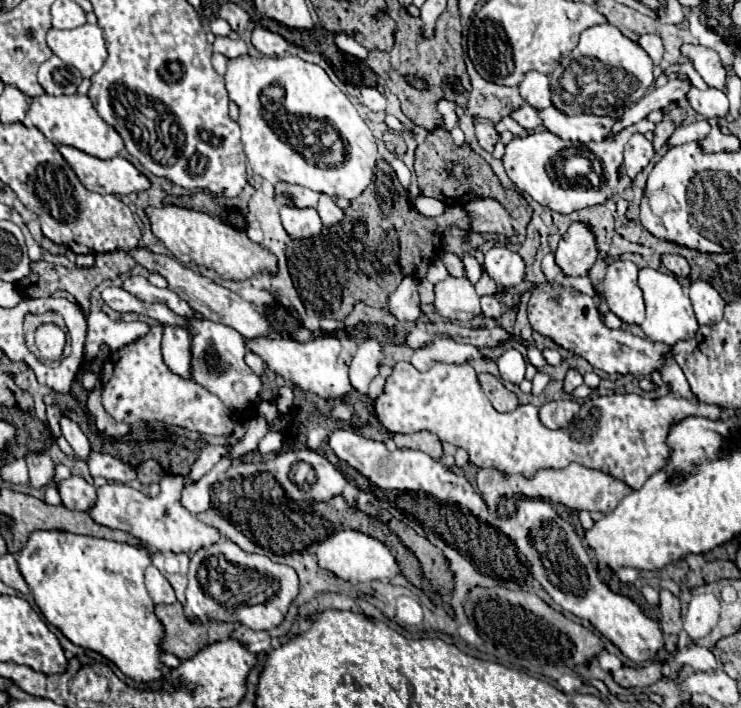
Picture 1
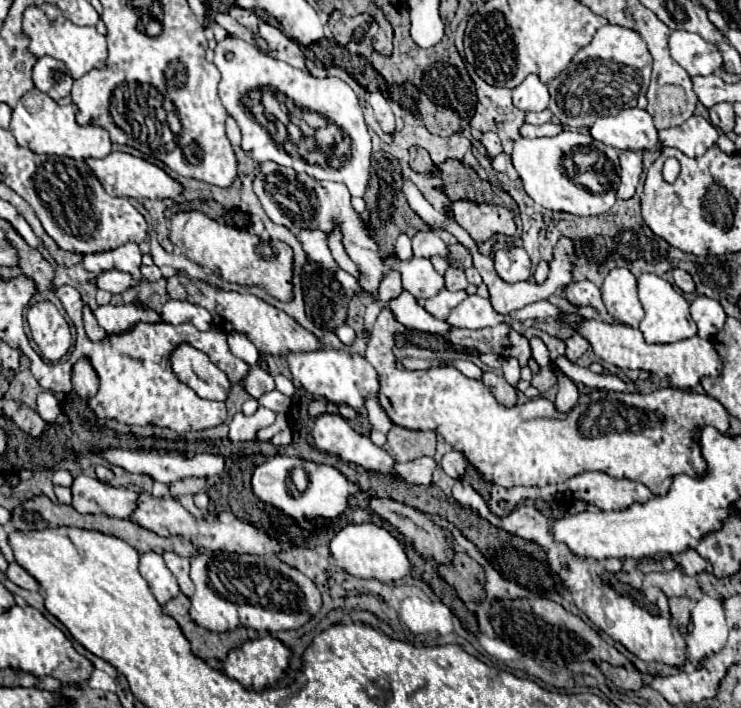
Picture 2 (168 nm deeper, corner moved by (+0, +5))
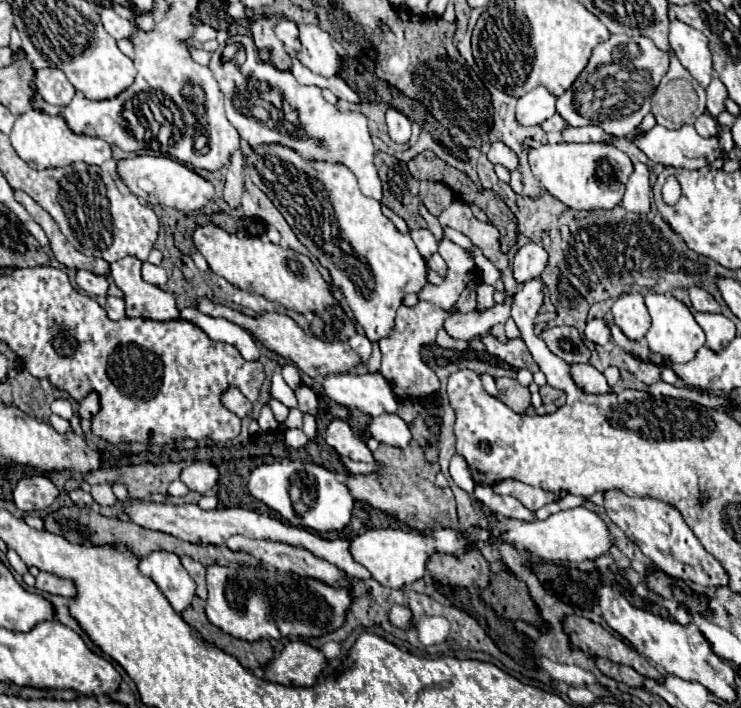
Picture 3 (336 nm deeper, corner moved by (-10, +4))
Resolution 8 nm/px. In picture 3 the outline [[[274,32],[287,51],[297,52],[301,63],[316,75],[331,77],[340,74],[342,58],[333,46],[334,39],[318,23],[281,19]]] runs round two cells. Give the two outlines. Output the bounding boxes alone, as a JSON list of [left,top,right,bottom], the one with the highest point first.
[[274,19,301,52],[297,22,342,77]]

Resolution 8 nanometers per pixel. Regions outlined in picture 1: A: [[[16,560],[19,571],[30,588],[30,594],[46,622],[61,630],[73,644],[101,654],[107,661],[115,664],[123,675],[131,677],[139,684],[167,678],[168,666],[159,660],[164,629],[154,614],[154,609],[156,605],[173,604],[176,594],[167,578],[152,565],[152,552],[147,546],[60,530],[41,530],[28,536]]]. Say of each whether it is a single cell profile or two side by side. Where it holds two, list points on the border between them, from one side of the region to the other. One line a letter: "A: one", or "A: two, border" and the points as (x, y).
A: two, border (151, 565), (143, 572), (143, 582), (146, 592), (155, 605)

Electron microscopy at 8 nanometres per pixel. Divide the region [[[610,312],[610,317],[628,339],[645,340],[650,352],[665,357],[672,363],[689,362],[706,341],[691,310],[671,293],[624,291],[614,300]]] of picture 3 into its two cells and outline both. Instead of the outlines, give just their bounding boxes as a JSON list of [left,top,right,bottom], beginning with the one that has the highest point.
[[610,291,651,341],[643,291,706,363]]

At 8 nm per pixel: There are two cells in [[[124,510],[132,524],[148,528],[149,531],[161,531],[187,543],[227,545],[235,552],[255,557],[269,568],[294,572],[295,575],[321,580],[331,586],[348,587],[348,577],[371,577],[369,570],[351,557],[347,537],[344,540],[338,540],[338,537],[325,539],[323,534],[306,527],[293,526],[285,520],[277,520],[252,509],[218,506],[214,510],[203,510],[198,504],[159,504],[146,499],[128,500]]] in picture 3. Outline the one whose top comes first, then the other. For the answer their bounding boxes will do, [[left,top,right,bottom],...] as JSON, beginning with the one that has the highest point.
[[124,499,371,579],[226,534,348,587]]

